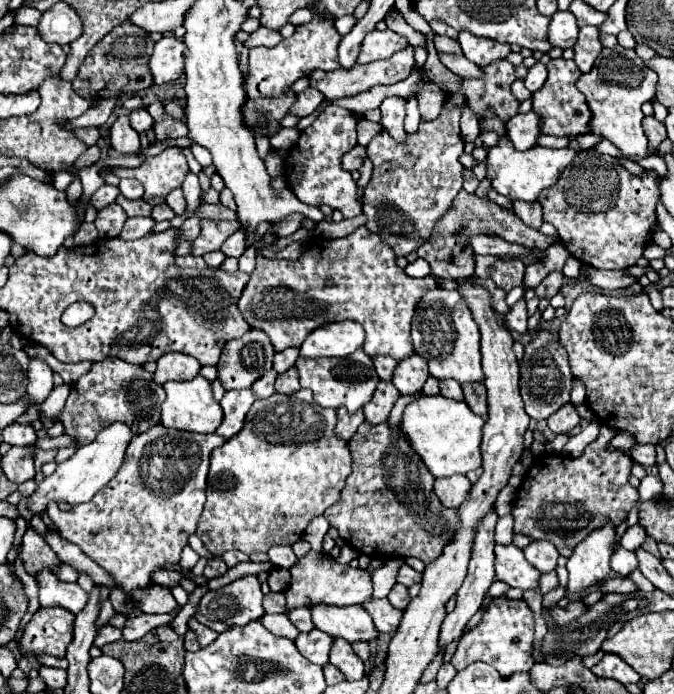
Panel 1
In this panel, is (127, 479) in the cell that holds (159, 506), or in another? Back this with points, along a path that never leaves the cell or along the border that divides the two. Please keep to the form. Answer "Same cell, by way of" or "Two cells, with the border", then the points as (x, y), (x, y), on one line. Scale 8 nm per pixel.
Same cell, by way of (138, 489)

